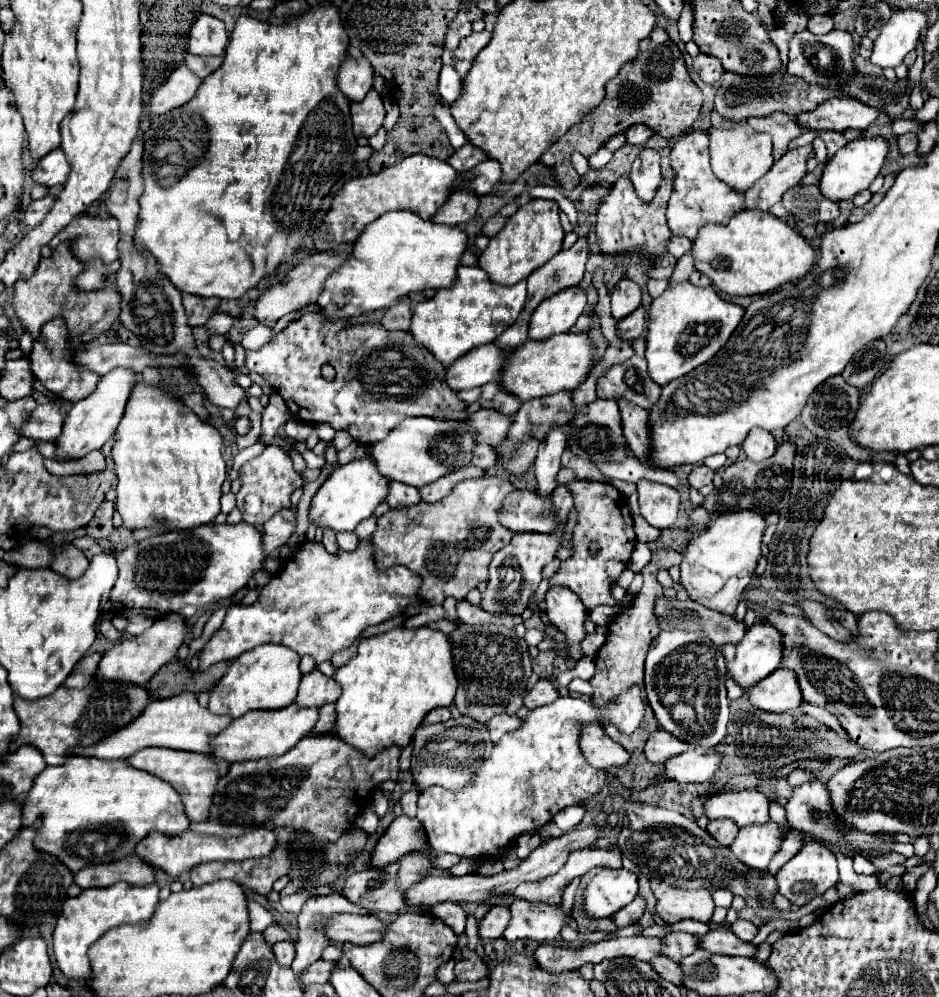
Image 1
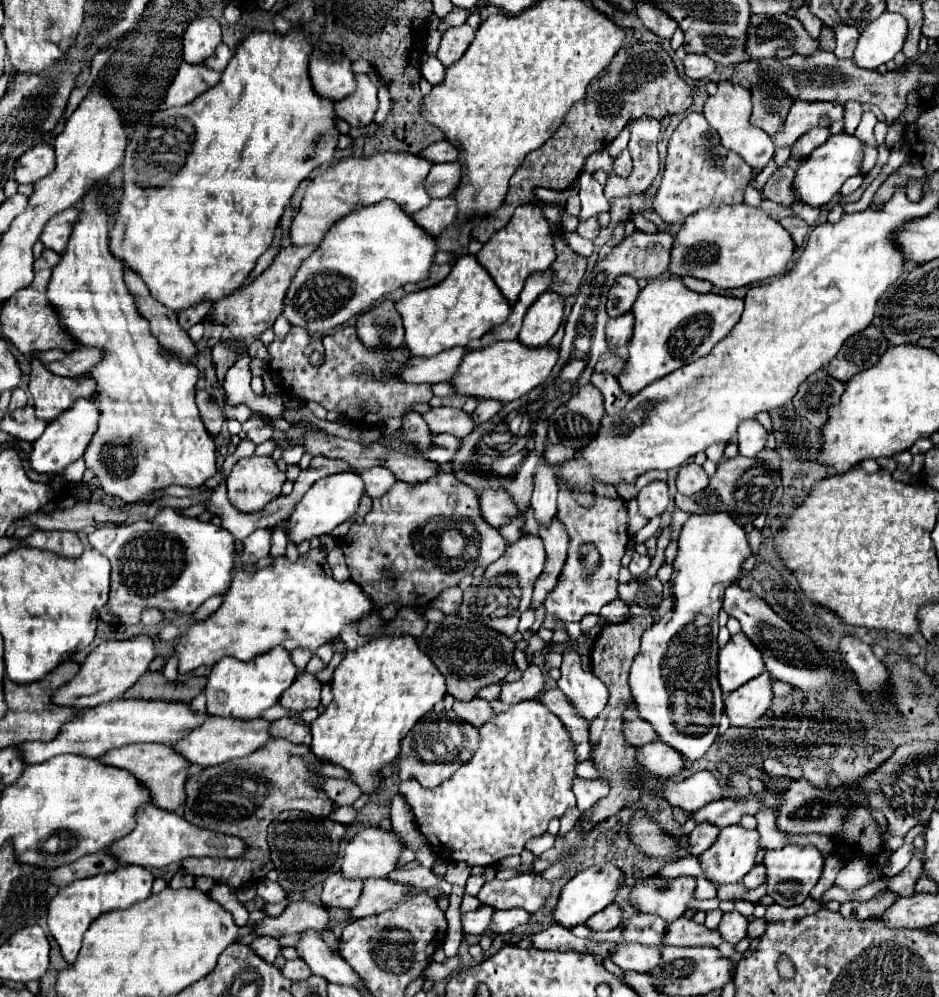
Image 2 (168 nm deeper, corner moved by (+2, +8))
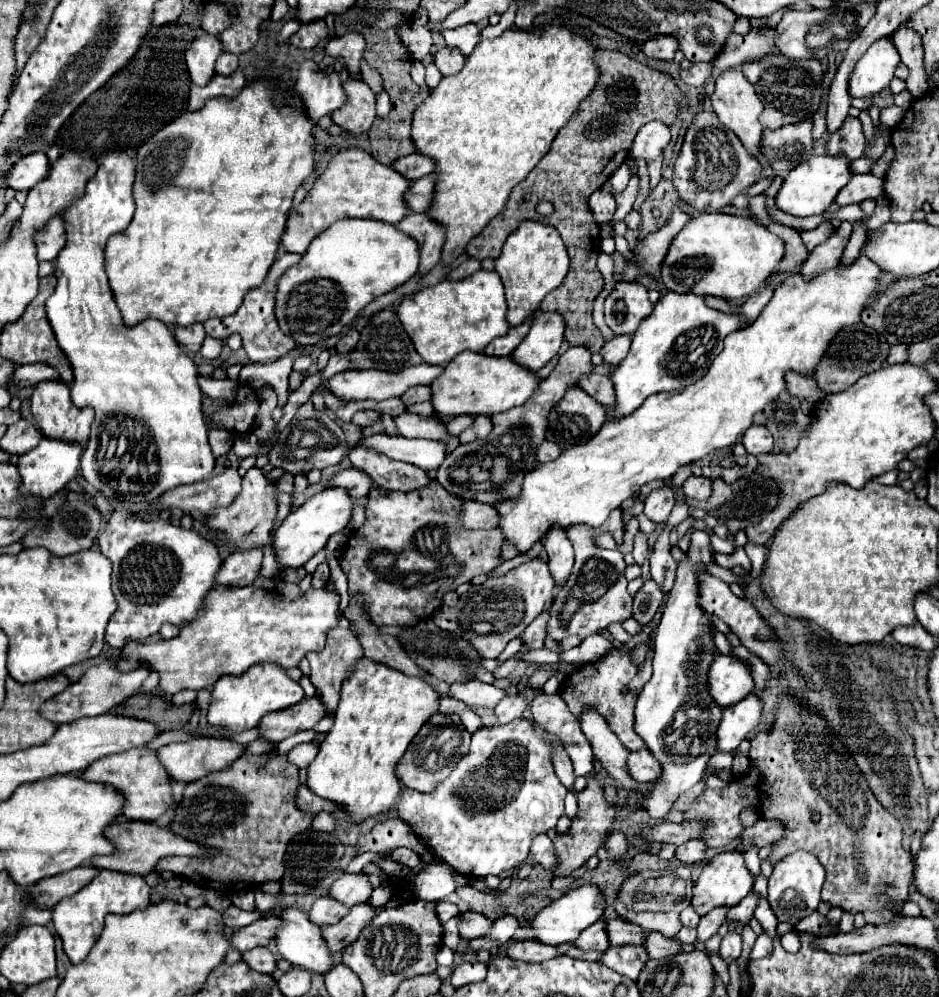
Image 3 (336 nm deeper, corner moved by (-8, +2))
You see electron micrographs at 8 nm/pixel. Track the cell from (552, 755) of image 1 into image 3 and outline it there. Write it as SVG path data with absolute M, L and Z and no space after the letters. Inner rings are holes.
M520 717L508 725L494 725L494 727L482 727L472 735L470 753L464 755L448 779L444 779L432 793L420 793L414 789L406 789L398 803L398 815L404 819L412 831L422 839L422 843L444 863L454 867L458 873L474 879L482 879L486 875L500 875L508 869L514 869L518 863L522 863L528 857L530 845L534 837L546 835L550 829L556 827L558 819L564 815L564 797L568 795L568 789L560 783L554 771L552 763L552 749L562 749L562 741L558 737L552 737L546 729L540 729L536 721ZM492 765L494 785L496 785L496 807L490 809L484 805L478 807L478 801L470 801L462 797L462 789L466 781L472 781L476 775L486 775L486 769Z

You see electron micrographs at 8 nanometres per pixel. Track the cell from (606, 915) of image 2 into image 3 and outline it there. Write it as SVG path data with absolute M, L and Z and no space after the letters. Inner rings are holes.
M604 919L596 921L594 925L590 925L588 929L584 929L584 933L580 933L580 937L574 941L576 947L588 951L588 949L596 949L596 951L604 951L608 949L608 931L604 929Z

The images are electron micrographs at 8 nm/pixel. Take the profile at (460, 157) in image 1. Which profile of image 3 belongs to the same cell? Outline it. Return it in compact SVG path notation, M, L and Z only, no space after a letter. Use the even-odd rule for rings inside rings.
M414 153L414 155L408 155L408 157L402 157L398 161L394 161L394 169L398 173L402 173L404 177L408 179L420 179L424 175L430 175L436 171L436 161L432 161L430 157L424 157L420 153Z

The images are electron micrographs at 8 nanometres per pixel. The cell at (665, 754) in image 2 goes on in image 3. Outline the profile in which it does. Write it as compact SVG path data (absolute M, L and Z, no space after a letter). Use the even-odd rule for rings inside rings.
M648 747L630 753L628 769L636 781L656 781L656 777L660 777L660 763L648 753Z

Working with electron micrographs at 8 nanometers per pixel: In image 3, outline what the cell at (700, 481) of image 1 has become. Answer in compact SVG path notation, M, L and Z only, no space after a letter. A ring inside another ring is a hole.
M690 475L684 485L682 485L686 497L690 499L696 499L696 501L706 501L712 493L712 479L708 477L696 477L696 475Z

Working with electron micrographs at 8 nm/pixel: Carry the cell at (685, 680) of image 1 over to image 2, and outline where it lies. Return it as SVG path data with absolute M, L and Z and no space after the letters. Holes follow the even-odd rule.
M710 513L710 515L690 515L690 519L684 523L682 531L680 531L680 537L678 537L678 553L676 553L676 559L672 563L674 567L674 573L670 577L670 587L672 587L672 597L674 597L674 607L668 615L660 617L658 621L652 623L650 629L644 631L642 635L642 643L640 643L640 651L632 663L632 671L630 671L630 689L632 689L632 697L634 697L634 703L636 703L636 709L640 713L640 717L644 721L648 721L656 735L660 737L660 741L664 741L666 745L670 745L672 749L676 749L684 761L696 761L700 759L708 749L710 745L716 741L716 733L718 733L718 721L722 717L722 689L718 687L718 671L714 671L716 667L716 657L718 657L718 643L716 643L716 637L718 637L718 613L722 609L722 595L724 595L724 589L728 585L732 585L740 575L742 575L742 561L750 555L750 547L748 547L748 541L746 541L746 531L734 523L734 519L730 519L730 515L722 515L722 513Z

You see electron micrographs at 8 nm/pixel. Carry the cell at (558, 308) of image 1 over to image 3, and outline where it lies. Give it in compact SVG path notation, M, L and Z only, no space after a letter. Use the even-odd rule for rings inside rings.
M536 311L526 339L510 355L518 365L530 371L542 369L558 351L564 341L564 317L560 313Z

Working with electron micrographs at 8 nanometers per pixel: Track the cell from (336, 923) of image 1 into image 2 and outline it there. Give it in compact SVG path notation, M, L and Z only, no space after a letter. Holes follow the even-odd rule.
M308 901L288 903L288 907L278 917L264 917L262 921L254 923L254 935L268 935L268 937L284 937L298 931L304 931L306 927L324 931L330 927L330 915L324 907L316 907Z

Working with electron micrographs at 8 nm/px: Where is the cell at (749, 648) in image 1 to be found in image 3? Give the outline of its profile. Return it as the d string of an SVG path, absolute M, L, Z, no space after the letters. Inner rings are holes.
M718 655L708 675L710 693L720 707L736 705L754 689L752 669L734 655Z

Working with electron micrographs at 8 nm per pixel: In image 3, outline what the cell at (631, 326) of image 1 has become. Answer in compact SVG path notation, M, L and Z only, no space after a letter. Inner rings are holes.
M616 335L614 339L610 339L600 351L602 357L604 357L604 363L618 365L620 361L624 361L624 357L630 351L630 345L632 345L632 337L630 335Z

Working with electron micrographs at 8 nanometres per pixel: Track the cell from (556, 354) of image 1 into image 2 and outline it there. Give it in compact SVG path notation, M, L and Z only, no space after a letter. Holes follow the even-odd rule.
M520 341L494 343L476 351L474 349L468 351L462 363L458 365L454 379L450 379L450 385L454 387L456 395L466 395L476 399L496 399L500 403L508 403L520 399L522 395L530 393L534 387L544 383L556 361L558 361L558 351L550 347L530 349L520 345Z

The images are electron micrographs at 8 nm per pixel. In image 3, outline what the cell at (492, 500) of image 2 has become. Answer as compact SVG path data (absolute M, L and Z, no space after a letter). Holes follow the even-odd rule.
M464 501L462 507L462 527L464 529L496 529L496 509L488 503L478 501Z

